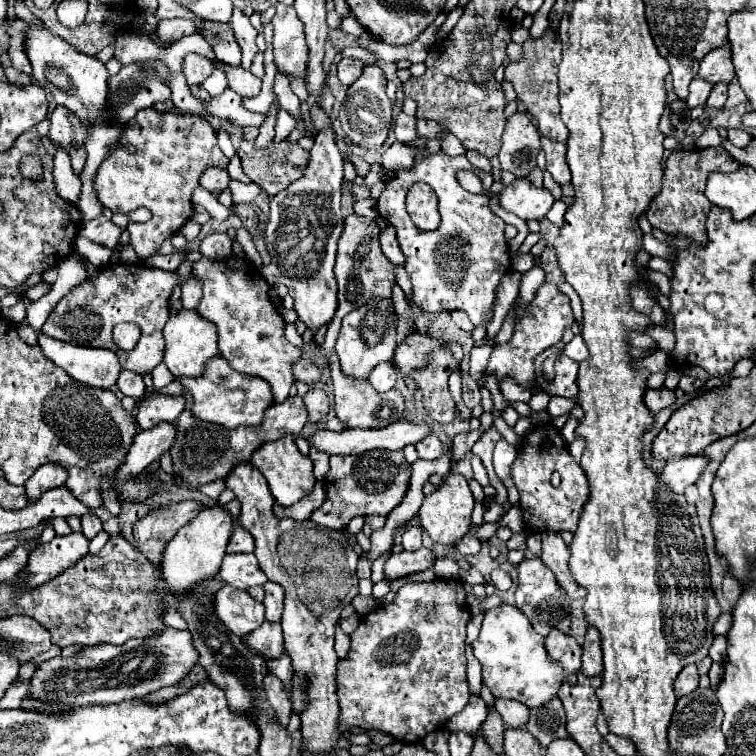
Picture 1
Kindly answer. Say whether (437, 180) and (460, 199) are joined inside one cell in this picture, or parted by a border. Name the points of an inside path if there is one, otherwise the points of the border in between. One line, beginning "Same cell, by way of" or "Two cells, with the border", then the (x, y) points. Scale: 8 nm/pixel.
Same cell, by way of (450, 186)

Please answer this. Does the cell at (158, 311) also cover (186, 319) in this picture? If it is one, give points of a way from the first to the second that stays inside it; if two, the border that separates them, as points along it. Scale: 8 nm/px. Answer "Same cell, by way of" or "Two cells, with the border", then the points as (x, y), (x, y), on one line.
Two cells, with the border (163, 361), (165, 350), (163, 329), (166, 325), (166, 322), (168, 321), (169, 314)

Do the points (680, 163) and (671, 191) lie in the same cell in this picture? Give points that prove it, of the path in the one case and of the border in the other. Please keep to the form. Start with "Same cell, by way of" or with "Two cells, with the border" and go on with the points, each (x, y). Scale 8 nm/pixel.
Same cell, by way of (674, 194)

